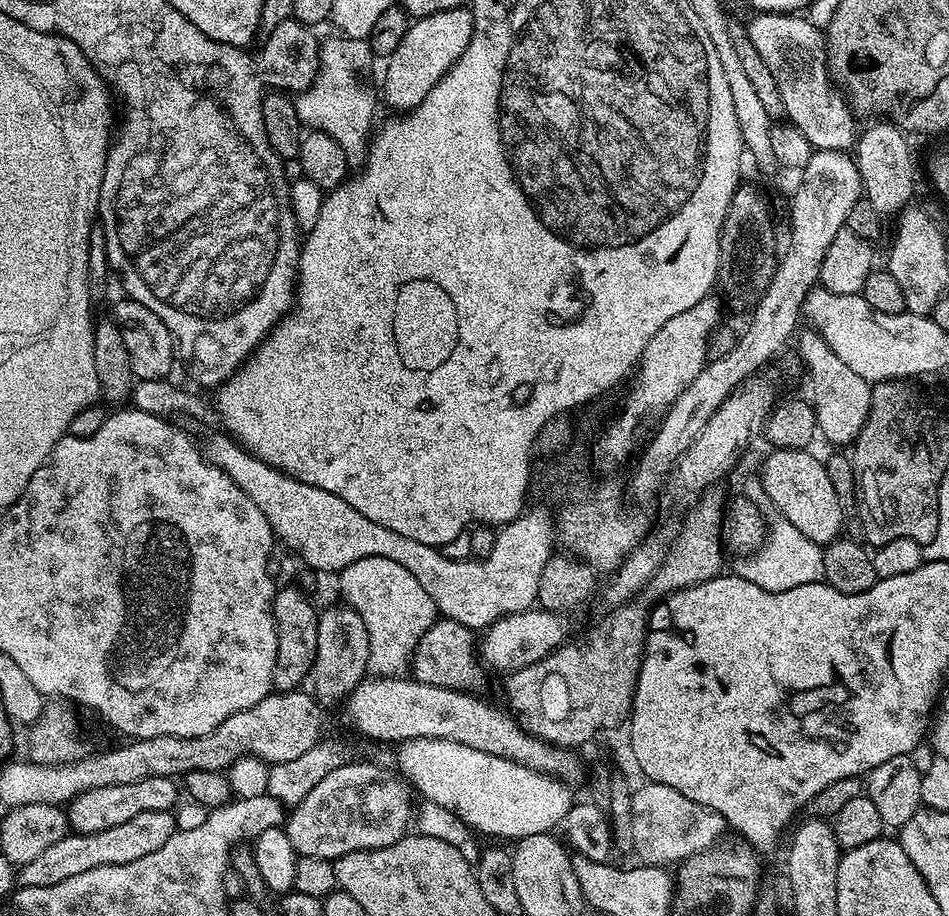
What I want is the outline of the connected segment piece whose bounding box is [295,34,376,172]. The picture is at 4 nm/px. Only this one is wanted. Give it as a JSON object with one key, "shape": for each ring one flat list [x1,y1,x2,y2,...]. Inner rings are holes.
{"shape":[[332,34,328,41,324,40,319,45,319,72,315,80,308,89,295,97,301,125,308,130,330,134,338,142,338,146,342,146,348,159,348,169,352,172,363,168,365,160,368,159,368,145,374,135,372,119,376,116,376,100,360,85,360,80,356,77,356,71,368,59,373,59,373,56,372,45,368,40,352,40,348,36]]}

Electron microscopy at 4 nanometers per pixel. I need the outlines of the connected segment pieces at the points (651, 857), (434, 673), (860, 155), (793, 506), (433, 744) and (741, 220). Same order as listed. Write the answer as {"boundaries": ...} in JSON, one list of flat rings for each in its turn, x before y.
{"boundaries":[[[644,782,640,789,632,792,632,829,634,830,632,852,640,855,645,865,676,866,691,856,697,856,700,852,706,852,713,847,719,841,716,839,726,832,726,825,722,814,706,806,698,806,698,802,690,802,686,794,678,794,678,790,670,786]],[[443,618,437,619,435,624,428,627,426,634,422,634,410,665,411,679,430,686,453,688,455,692,480,690,476,688,483,686,484,672,486,668,478,655,473,629,462,626,462,622]],[[882,122,869,123,872,125,865,132,863,129,859,133,854,145,854,159,860,171,863,195,870,202,870,206,874,206,874,210,878,210,880,217,888,218,892,215,895,217,901,210,909,207,911,200,908,199,912,196,912,183,916,180,916,164,912,161,912,148,908,145,909,137,891,122,878,123]],[[777,448,769,453,758,472,767,503,773,504,778,510,776,512,811,542,827,546,841,539,844,504,827,466,818,457,811,456,811,451,802,448]],[[418,738,417,740,405,740,397,748,400,749,396,752,397,765,395,764,395,767,398,769,399,775,403,776,404,779,408,781,409,785,411,785,423,799,436,802,438,806,445,807,446,810,452,811,454,815,467,824,472,832,476,834,485,832,488,836,505,836,506,839,512,840,511,842,519,842,526,836,542,834,543,832,551,833,553,830,556,830,552,828,559,829,561,825,563,825,566,814,572,809,574,803,572,792,568,789,571,787,569,787,565,781,554,776,546,776,543,772,535,772,533,768,527,768,518,762,510,762,506,758,498,758,494,754,486,754,482,750,474,750,471,746,462,746,462,742,450,742,449,740,439,740,438,738]],[[748,182,741,183,728,207,720,231,719,291,724,291,736,304,755,305,772,284,778,263,776,228,764,196]]]}

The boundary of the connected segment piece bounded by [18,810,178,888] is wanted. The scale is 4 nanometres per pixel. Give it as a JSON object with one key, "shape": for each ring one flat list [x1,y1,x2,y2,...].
{"shape":[[150,810,138,814,138,818,130,818,130,822,122,822,122,826,98,830,98,834,72,832,63,836,59,842,54,842,54,846,48,847,31,862,19,865,19,887,54,886,58,882,66,882,66,878,86,874,86,870,94,870,98,866,122,866,126,862,138,862,138,858,146,858,146,854,154,854,154,850,166,846,167,840,176,831,176,817,172,812]]}

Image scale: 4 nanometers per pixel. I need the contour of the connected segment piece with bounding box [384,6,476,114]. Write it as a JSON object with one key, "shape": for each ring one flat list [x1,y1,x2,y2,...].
{"shape":[[471,7,438,10,429,16,421,16,409,23,406,34,402,34,402,42,398,42,398,50,386,58,388,64,384,68,384,100,397,113,404,114,417,108,434,90,434,86,462,58,466,46,470,46,470,38,474,34,476,20,472,16]]}

